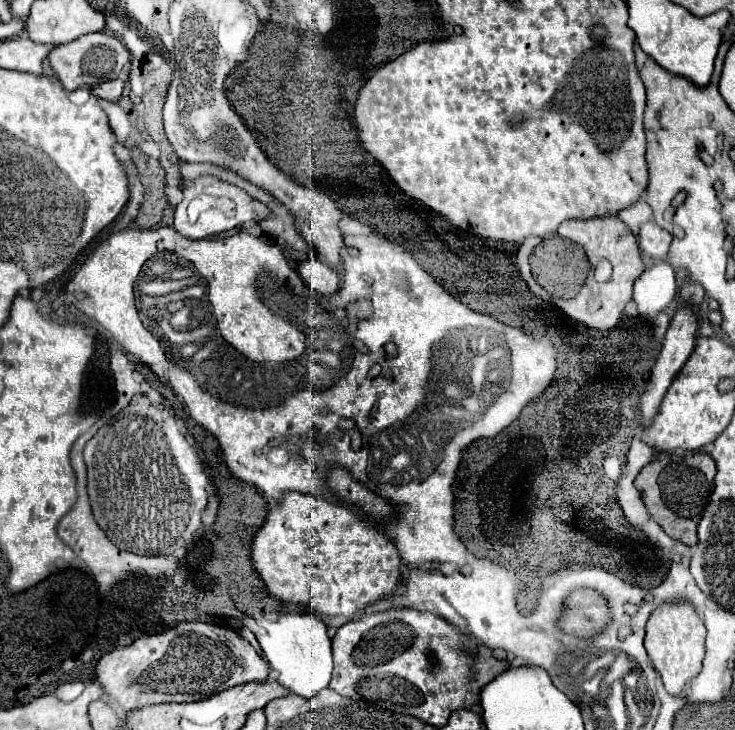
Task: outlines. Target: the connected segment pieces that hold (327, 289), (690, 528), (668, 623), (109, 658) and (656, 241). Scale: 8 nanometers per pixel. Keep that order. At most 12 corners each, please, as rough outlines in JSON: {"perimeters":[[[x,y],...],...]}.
{"perimeters":[[[318,258],[300,266],[304,280],[322,296],[340,286],[340,276]],[[660,454],[634,484],[652,520],[694,546],[710,454]],[[662,604],[644,646],[664,688],[698,676],[706,628],[686,604]],[[182,622],[108,652],[96,682],[122,710],[266,682],[238,632]],[[656,222],[640,228],[640,250],[666,260],[672,236]]]}

